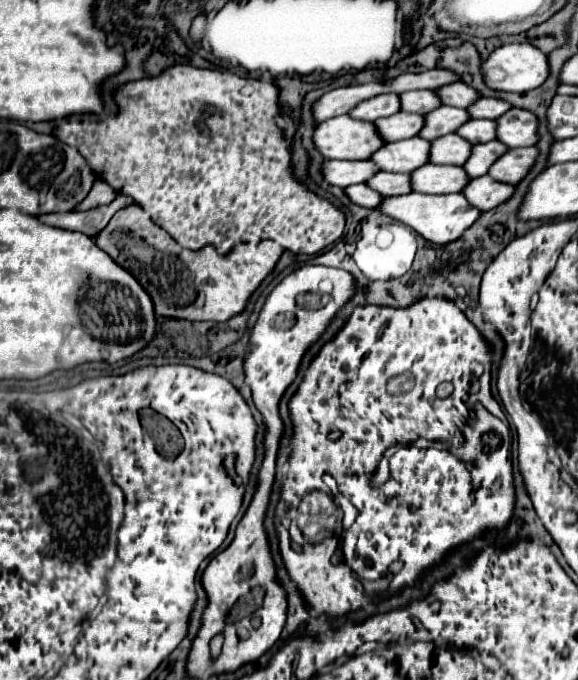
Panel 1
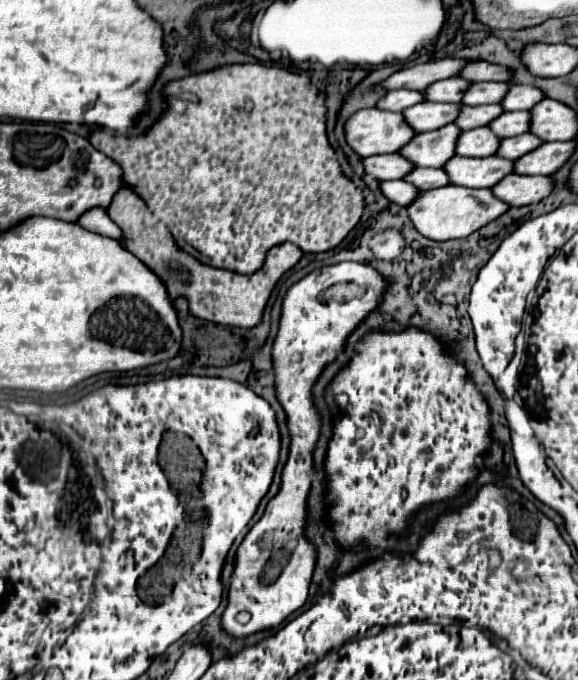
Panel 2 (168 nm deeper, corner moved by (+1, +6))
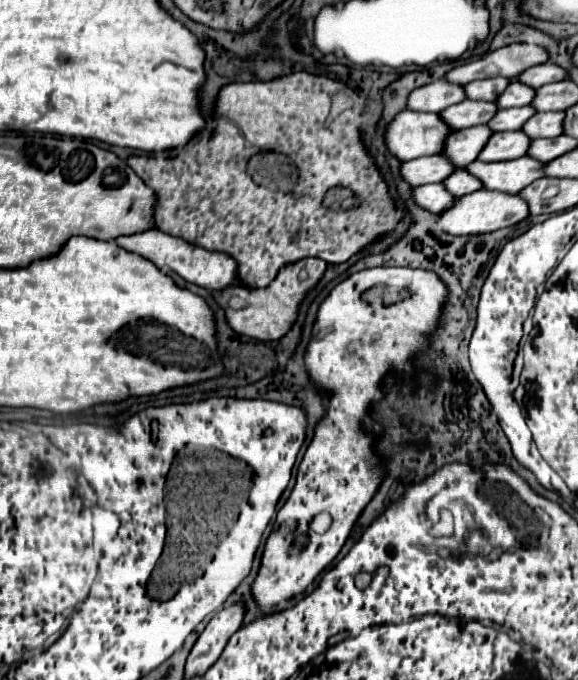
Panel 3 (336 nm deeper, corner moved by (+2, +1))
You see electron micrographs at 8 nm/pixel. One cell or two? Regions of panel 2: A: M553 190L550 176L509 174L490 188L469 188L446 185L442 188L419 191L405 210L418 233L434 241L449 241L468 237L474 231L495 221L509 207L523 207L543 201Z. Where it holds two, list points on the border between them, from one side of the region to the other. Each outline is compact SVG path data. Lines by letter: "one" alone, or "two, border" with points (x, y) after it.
A: two, border (490, 188), (489, 190), (497, 198), (509, 206)

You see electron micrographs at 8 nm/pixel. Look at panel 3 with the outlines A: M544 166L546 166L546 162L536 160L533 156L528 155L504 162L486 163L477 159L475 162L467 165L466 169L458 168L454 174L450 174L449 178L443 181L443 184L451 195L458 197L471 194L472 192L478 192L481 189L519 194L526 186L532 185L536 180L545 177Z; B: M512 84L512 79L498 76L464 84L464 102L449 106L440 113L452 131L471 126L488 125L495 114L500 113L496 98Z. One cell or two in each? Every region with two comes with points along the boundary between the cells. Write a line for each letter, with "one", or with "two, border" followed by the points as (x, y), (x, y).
A: two, border (466, 168), (481, 181), (484, 188)
B: two, border (466, 99), (481, 100), (495, 101)

